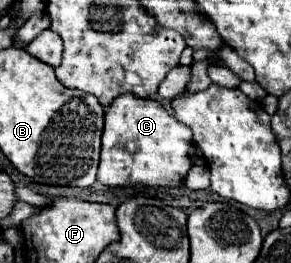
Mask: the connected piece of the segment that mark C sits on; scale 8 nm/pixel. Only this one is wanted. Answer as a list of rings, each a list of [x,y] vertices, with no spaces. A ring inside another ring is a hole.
[[[124,93],[104,109],[98,181],[108,187],[178,187],[180,179],[188,175],[192,165],[190,151],[192,133],[186,125],[170,115],[158,101],[142,99],[134,93]]]

